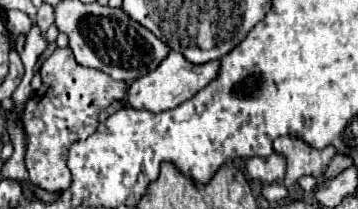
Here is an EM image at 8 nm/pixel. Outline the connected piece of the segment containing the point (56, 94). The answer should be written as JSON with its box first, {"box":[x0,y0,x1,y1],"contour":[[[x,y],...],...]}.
{"box":[22,48,126,192],"contour":[[[56,48],[40,66],[42,86],[28,98],[22,112],[22,128],[26,146],[34,154],[26,154],[26,170],[30,180],[50,192],[64,192],[72,184],[68,170],[68,148],[72,142],[88,138],[98,128],[98,114],[114,100],[126,94],[126,82],[110,80],[104,72],[86,68],[74,60],[70,48]]]}

